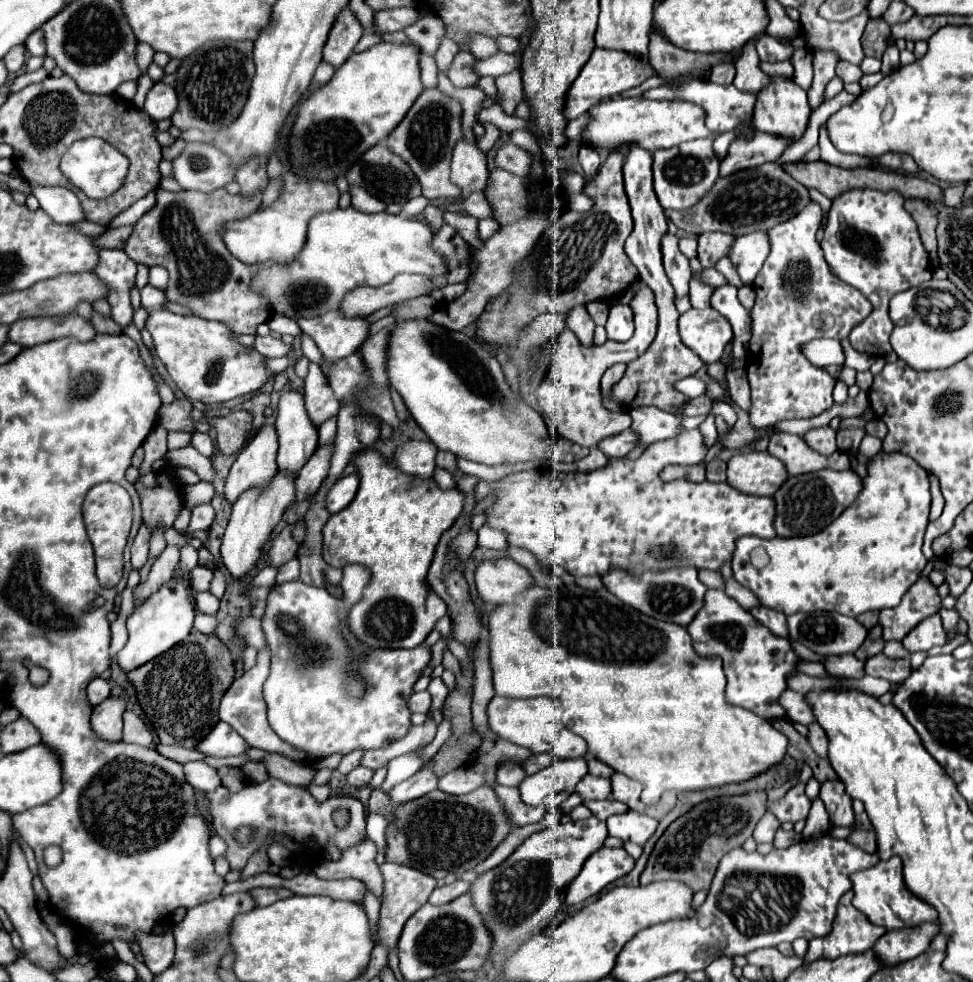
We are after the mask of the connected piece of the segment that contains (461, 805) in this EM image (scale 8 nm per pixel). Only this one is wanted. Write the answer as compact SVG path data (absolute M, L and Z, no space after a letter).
M486 785L468 795L456 797L436 789L416 801L410 801L404 809L398 811L396 819L390 817L390 809L392 801L380 789L374 789L368 801L368 811L382 811L388 819L386 861L408 867L412 865L414 869L424 871L434 879L446 879L448 875L460 875L474 869L504 841L512 829L496 793Z

